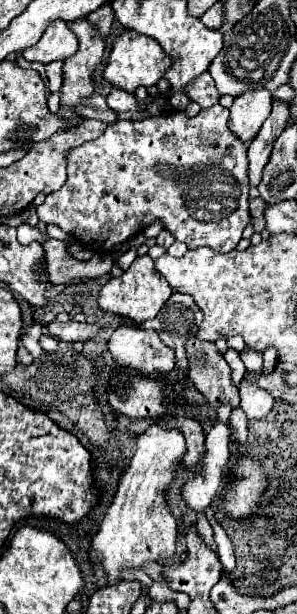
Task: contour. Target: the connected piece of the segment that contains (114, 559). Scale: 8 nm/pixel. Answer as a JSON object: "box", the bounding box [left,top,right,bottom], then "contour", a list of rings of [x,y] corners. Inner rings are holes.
{"box":[93,424,185,584],"contour":[[[153,424],[145,434],[141,434],[137,438],[137,452],[131,460],[131,466],[121,480],[117,496],[115,496],[113,504],[109,506],[97,536],[93,538],[93,560],[95,562],[99,560],[101,566],[107,570],[109,584],[119,582],[119,572],[123,568],[143,568],[145,562],[171,560],[173,558],[177,524],[175,524],[175,516],[169,512],[169,508],[165,504],[165,488],[175,478],[175,470],[177,470],[183,454],[185,454],[185,442],[183,442],[183,436],[177,430],[163,430],[157,424]]]}

